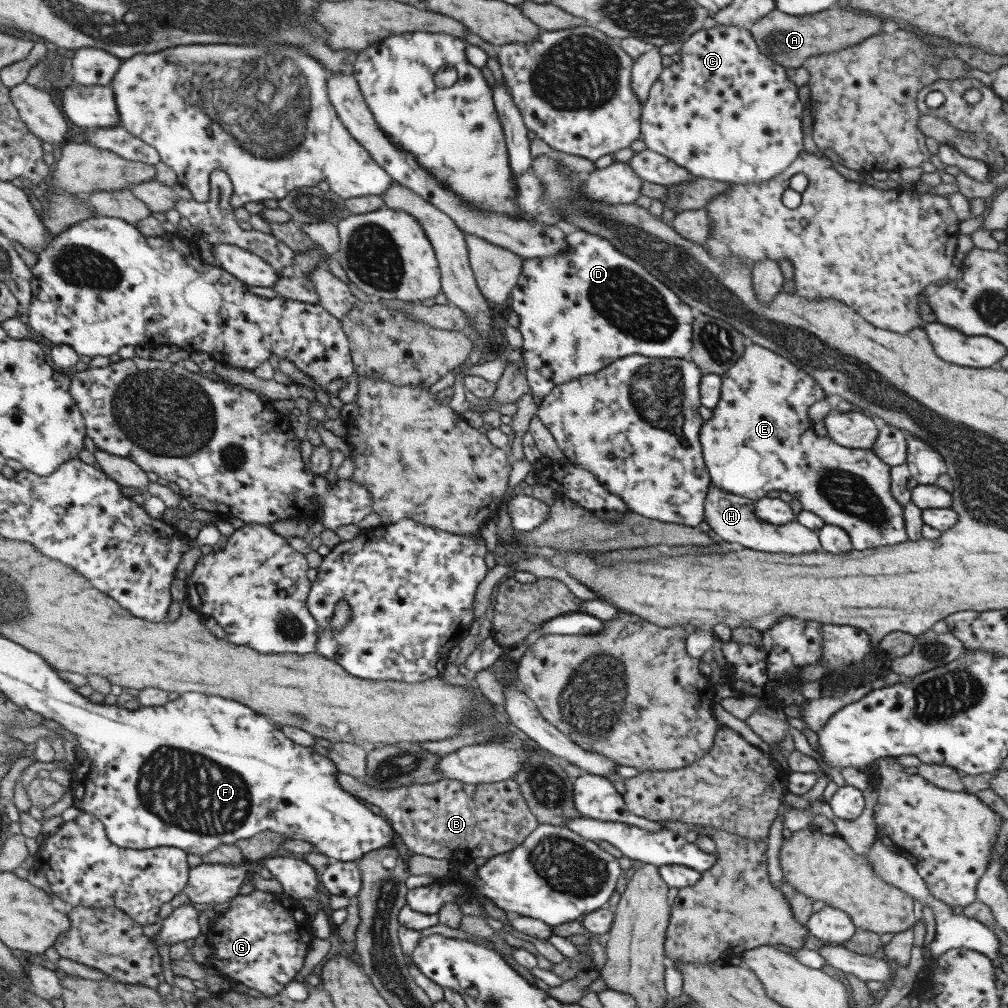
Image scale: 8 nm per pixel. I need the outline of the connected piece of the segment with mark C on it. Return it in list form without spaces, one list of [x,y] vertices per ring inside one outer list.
[[[713,24],[706,28],[696,31],[691,35],[680,51],[682,56],[680,62],[673,62],[668,68],[663,68],[663,72],[656,80],[656,83],[650,90],[646,103],[643,104],[642,116],[640,118],[641,139],[645,142],[646,148],[652,152],[656,152],[665,156],[668,160],[672,160],[678,166],[700,178],[718,181],[728,184],[760,184],[768,180],[772,180],[774,176],[778,176],[784,172],[792,161],[804,151],[804,143],[802,133],[802,116],[803,109],[806,105],[800,102],[798,97],[799,88],[788,79],[786,68],[772,63],[772,60],[764,56],[758,49],[756,41],[752,38],[749,28],[740,28],[731,24]]]

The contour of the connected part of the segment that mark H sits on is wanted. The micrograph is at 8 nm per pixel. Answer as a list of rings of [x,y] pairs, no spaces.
[[[711,485],[707,492],[704,519],[710,530],[718,535],[718,539],[728,543],[737,542],[743,549],[766,552],[766,554],[790,554],[790,556],[823,551],[816,531],[809,530],[796,521],[786,525],[766,523],[756,516],[755,501],[726,492],[716,485]]]

